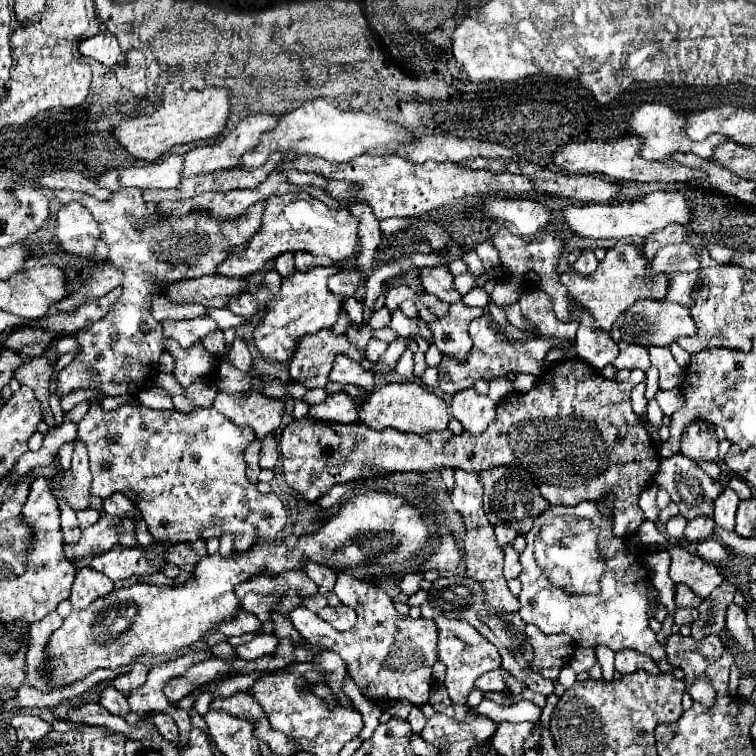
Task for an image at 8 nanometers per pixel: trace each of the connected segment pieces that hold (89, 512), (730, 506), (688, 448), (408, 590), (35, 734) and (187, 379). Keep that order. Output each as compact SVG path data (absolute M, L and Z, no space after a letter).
M85 509L85 511L79 511L79 513L77 513L77 519L79 519L79 527L81 527L81 529L87 529L87 527L93 525L99 517L101 517L101 513L95 511L95 509Z
M725 487L723 493L714 501L714 520L717 525L723 525L725 529L735 529L735 516L737 513L739 497L731 487Z
M689 423L685 427L681 437L681 453L687 455L689 459L715 461L717 447L719 447L719 437L709 429L699 427L699 423Z
M407 573L407 575L397 583L397 587L399 587L399 591L401 591L401 593L411 595L411 593L415 593L415 591L419 589L421 579L423 579L423 575L421 575L421 573Z
M15 715L11 719L13 729L17 731L19 741L39 741L39 737L45 737L51 731L51 723L43 721L41 717L35 715Z
M165 339L165 351L175 359L175 379L181 387L189 387L197 379L209 379L219 367L219 357L209 353L201 341L195 341L191 347L181 347L173 339Z

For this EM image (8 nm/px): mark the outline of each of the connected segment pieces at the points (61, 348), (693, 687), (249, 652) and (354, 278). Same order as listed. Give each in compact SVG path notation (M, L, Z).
M63 335L57 339L55 343L55 349L63 355L63 353L77 353L77 339L75 337L69 337L69 335Z
M699 675L699 677L695 677L695 681L687 687L691 699L703 703L705 707L713 707L713 705L715 705L715 697L717 697L713 685L709 685L709 683L711 683L711 681L707 679L707 675Z
M257 633L251 643L245 643L241 647L237 647L235 651L245 661L253 661L253 659L273 653L277 649L277 645L279 645L279 637L275 637L273 633Z
M345 267L335 277L329 279L329 289L335 295L341 295L343 299L353 297L355 295L355 287L359 289L359 273L355 273L355 269L349 269L349 267Z

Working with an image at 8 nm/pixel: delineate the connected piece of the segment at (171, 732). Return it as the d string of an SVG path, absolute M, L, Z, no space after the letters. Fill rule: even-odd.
M155 713L153 725L157 727L159 735L163 735L163 739L169 739L171 743L177 743L179 731L177 731L177 725L175 725L175 721L173 721L171 715L167 715L167 713Z

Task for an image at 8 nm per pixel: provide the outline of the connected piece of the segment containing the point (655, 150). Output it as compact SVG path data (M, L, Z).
M643 103L641 107L637 107L633 113L631 113L631 121L627 125L627 131L635 137L643 137L643 157L649 159L649 161L663 161L663 159L671 159L671 153L675 151L681 151L681 153L695 153L703 159L709 159L715 145L727 141L727 137L721 137L721 135L709 135L705 141L701 143L691 143L687 141L687 133L683 131L683 115L673 111L671 107L667 105L661 105L661 103Z

